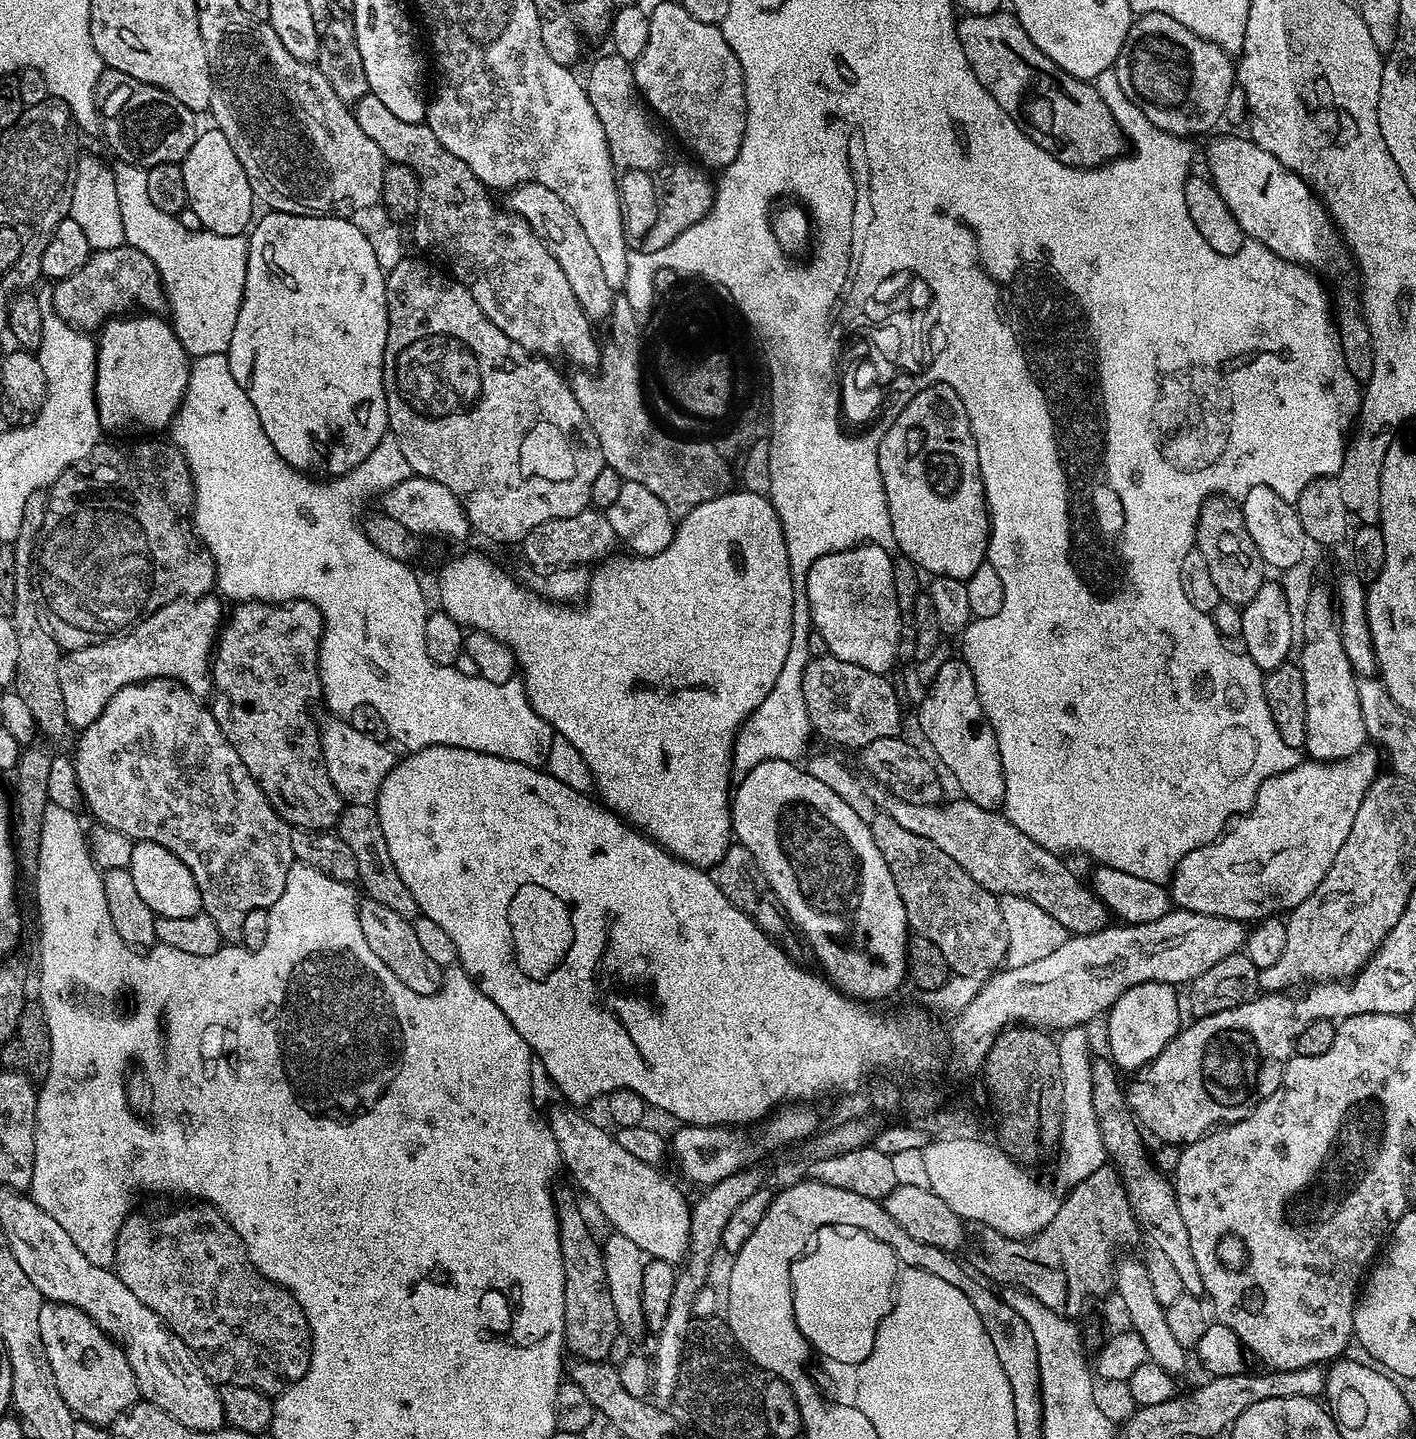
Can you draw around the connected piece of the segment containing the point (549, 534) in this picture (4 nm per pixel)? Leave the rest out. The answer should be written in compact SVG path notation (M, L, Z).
M585 510L570 518L542 522L542 526L530 530L530 534L526 534L522 541L525 558L534 567L543 570L595 565L603 561L611 553L608 551L617 544L614 526L610 526L607 515L600 510Z

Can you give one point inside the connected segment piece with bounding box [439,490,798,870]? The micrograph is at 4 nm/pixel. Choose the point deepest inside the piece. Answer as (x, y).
(668, 654)

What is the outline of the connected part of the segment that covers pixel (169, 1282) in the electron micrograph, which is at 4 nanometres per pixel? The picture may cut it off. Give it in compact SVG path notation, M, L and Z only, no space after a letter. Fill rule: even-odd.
M196 1207L200 1208L176 1208L173 1212L160 1212L157 1216L147 1216L146 1213L139 1212L139 1210L133 1211L125 1220L124 1225L120 1227L120 1233L116 1239L116 1263L114 1265L116 1276L122 1278L122 1282L126 1282L126 1286L130 1286L131 1292L141 1302L146 1302L146 1306L150 1306L150 1310L154 1310L154 1314L158 1314L164 1319L164 1323L172 1329L175 1336L182 1338L182 1342L186 1342L186 1346L200 1364L201 1370L212 1379L213 1384L217 1386L221 1384L250 1386L254 1390L269 1394L284 1392L291 1384L304 1377L310 1366L312 1331L306 1322L306 1314L302 1310L302 1306L298 1306L296 1299L285 1288L280 1287L272 1280L267 1280L254 1266L254 1262L250 1262L250 1254L246 1250L242 1238L217 1208Z

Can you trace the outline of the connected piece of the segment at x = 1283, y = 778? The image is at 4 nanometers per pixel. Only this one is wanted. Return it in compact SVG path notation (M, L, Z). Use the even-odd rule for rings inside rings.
M1297 764L1295 768L1279 772L1277 776L1266 778L1266 782L1262 782L1262 786L1258 790L1252 807L1243 815L1236 816L1227 825L1223 835L1213 840L1212 843L1195 848L1193 852L1182 857L1170 877L1171 903L1186 912L1221 916L1227 920L1239 920L1241 922L1249 922L1248 920L1259 922L1291 912L1302 902L1306 902L1306 898L1310 898L1310 894L1314 894L1314 890L1318 890L1322 878L1326 878L1326 870L1330 870L1334 857L1338 855L1338 850L1342 850L1342 842L1346 842L1346 834L1350 834L1350 826L1354 826L1354 814L1358 814L1356 800L1362 802L1360 788L1364 788L1364 784L1360 784L1360 768L1302 768Z

